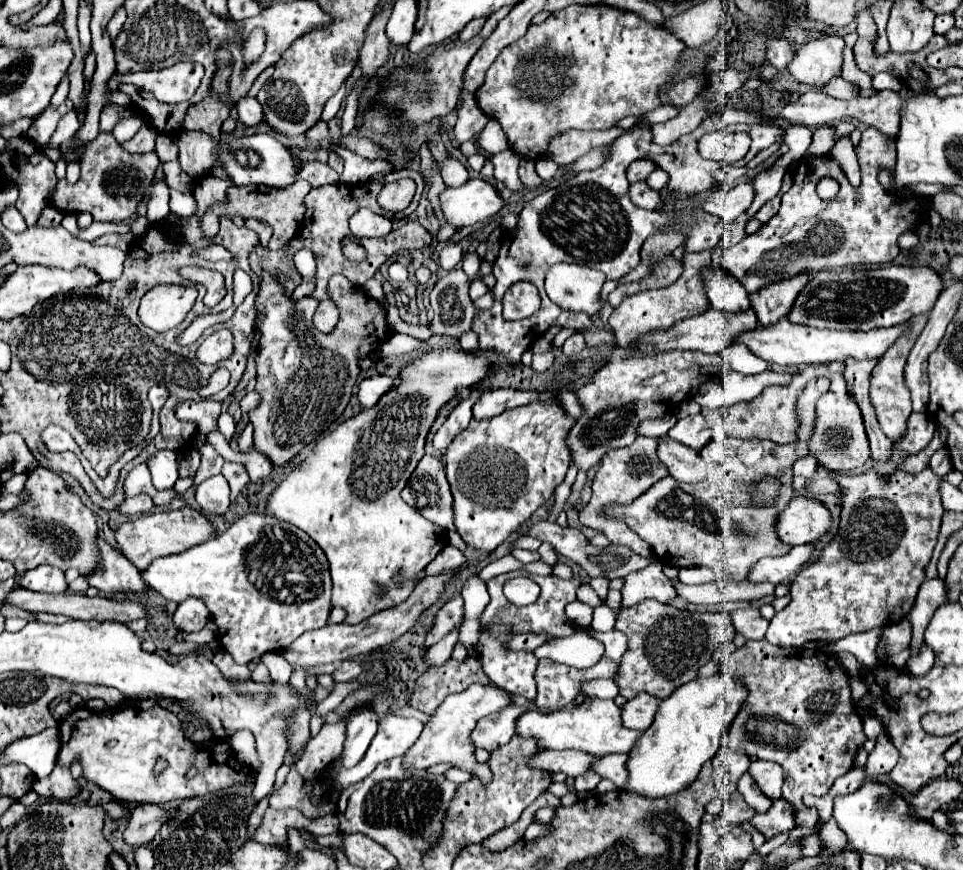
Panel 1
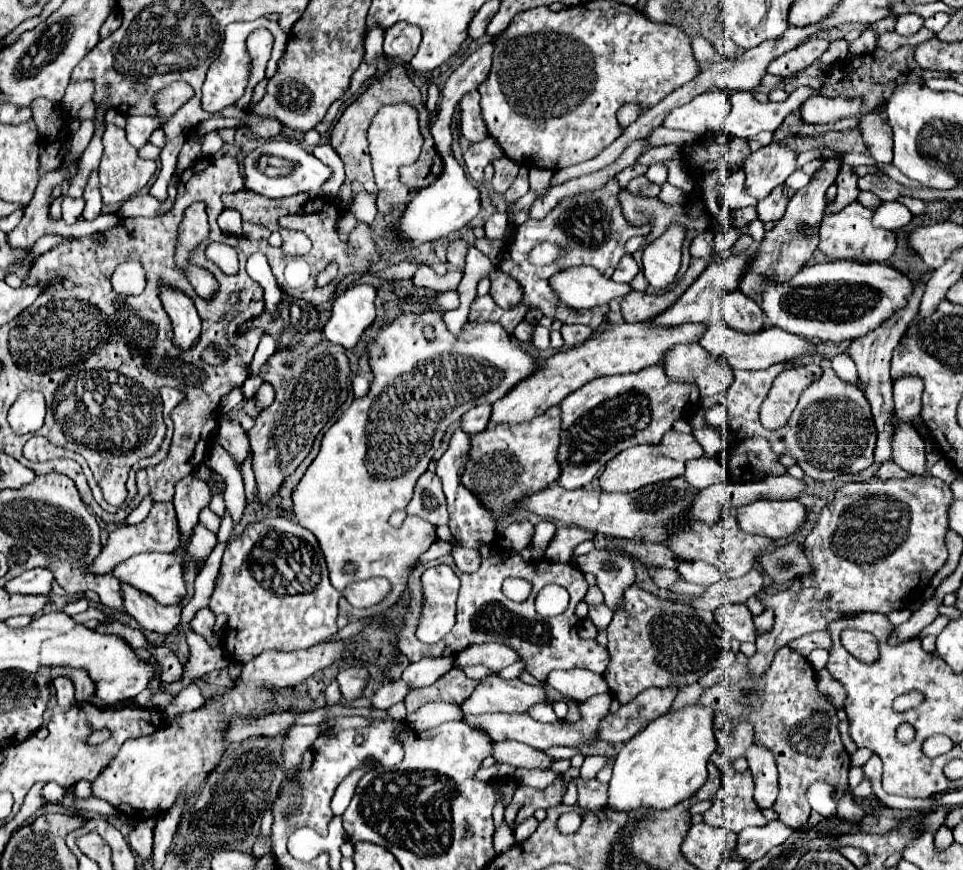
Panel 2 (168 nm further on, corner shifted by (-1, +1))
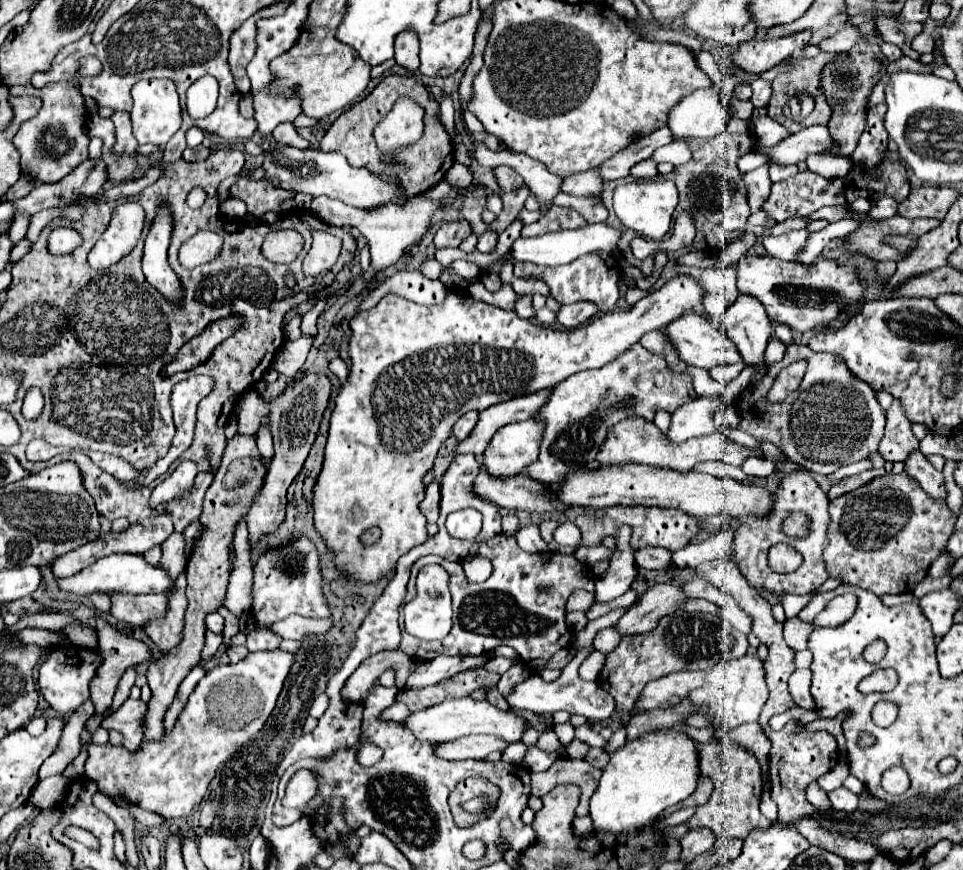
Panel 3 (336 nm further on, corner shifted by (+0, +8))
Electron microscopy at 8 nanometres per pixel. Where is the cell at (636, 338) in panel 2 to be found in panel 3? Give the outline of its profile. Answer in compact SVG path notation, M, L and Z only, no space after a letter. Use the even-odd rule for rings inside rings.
M540 389L536 393L514 397L510 401L498 403L490 409L484 409L480 413L478 425L474 427L474 431L470 433L468 439L460 441L460 445L456 447L456 453L474 453L480 457L484 453L488 441L500 427L514 423L514 421L534 419L538 415L538 409L542 409L542 405L546 403L546 397L550 397L550 389Z

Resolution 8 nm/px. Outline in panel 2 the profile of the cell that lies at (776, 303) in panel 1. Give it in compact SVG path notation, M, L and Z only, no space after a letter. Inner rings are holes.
M827 158L825 164L815 172L811 182L805 188L797 190L797 194L789 200L783 218L775 224L771 232L765 232L763 242L753 248L747 270L737 286L739 292L755 298L755 292L759 292L759 280L763 280L763 276L779 276L779 280L783 280L783 276L793 276L813 256L819 244L819 224L825 208L825 192L835 182L841 164L843 162L839 158Z

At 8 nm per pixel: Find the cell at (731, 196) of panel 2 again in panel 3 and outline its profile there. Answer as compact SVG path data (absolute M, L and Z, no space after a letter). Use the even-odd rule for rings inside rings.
M762 165L754 171L742 173L742 179L746 183L746 191L748 191L748 205L752 211L760 211L762 203L766 201L766 197L770 195L770 177L768 177L768 165Z

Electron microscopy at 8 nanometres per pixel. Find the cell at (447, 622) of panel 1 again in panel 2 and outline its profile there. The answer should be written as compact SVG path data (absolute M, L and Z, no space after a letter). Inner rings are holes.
M495 552L491 558L483 560L479 570L473 574L461 572L455 565L451 556L443 556L437 560L427 562L423 566L417 566L407 584L407 592L411 595L411 600L407 604L405 616L403 616L403 628L399 632L399 652L405 654L411 662L421 660L423 656L457 656L457 652L473 646L473 644L505 644L519 652L521 660L525 662L525 670L533 674L537 680L547 680L547 674L551 670L571 670L571 668L585 668L597 674L603 674L607 668L607 650L603 650L597 642L587 642L577 636L577 618L575 618L575 606L587 592L587 582L583 578L583 572L573 566L573 564L559 564L559 562L549 562L549 560L537 560L537 562L525 562L521 554L517 552ZM438 564L449 564L453 572L461 580L461 590L459 590L459 600L457 600L456 622L453 630L439 642L439 644L421 644L415 638L415 624L421 615L423 605L423 593L421 592L421 574L432 566ZM505 578L525 578L533 584L531 594L525 602L513 602L503 596L501 584ZM549 582L561 584L569 594L571 594L571 608L567 608L563 614L555 618L543 618L535 612L535 596L537 592L547 586Z

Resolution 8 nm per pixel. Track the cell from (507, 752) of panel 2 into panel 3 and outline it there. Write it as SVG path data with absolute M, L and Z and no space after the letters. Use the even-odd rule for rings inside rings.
M470 735L460 737L456 741L448 741L438 745L438 757L444 759L486 759L486 755L494 751L504 751L510 743L502 741L500 737L482 737L482 735Z

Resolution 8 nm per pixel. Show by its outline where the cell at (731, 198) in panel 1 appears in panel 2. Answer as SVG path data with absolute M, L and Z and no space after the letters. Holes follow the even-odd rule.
M771 142L751 154L753 156L747 156L743 160L741 168L747 176L745 188L751 192L751 196L757 196L757 200L769 196L775 186L783 184L787 176L797 170L797 154L787 144Z

